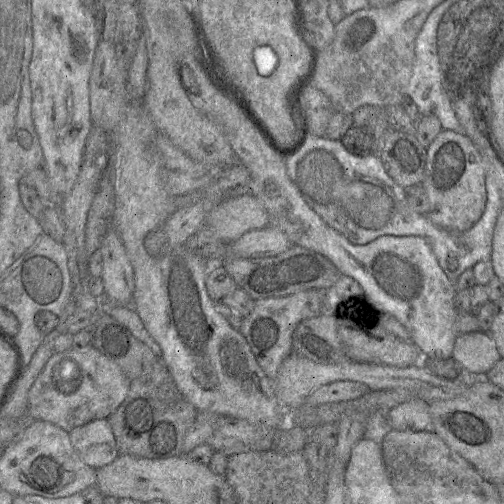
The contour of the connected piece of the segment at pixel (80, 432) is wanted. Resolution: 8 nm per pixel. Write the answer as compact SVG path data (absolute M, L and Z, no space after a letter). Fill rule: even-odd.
M96 419L69 432L72 446L89 467L99 469L120 454L107 419Z

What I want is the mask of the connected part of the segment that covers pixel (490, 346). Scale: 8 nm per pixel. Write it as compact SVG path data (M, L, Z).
M482 331L458 334L453 358L464 370L473 374L487 373L502 359L494 340Z

